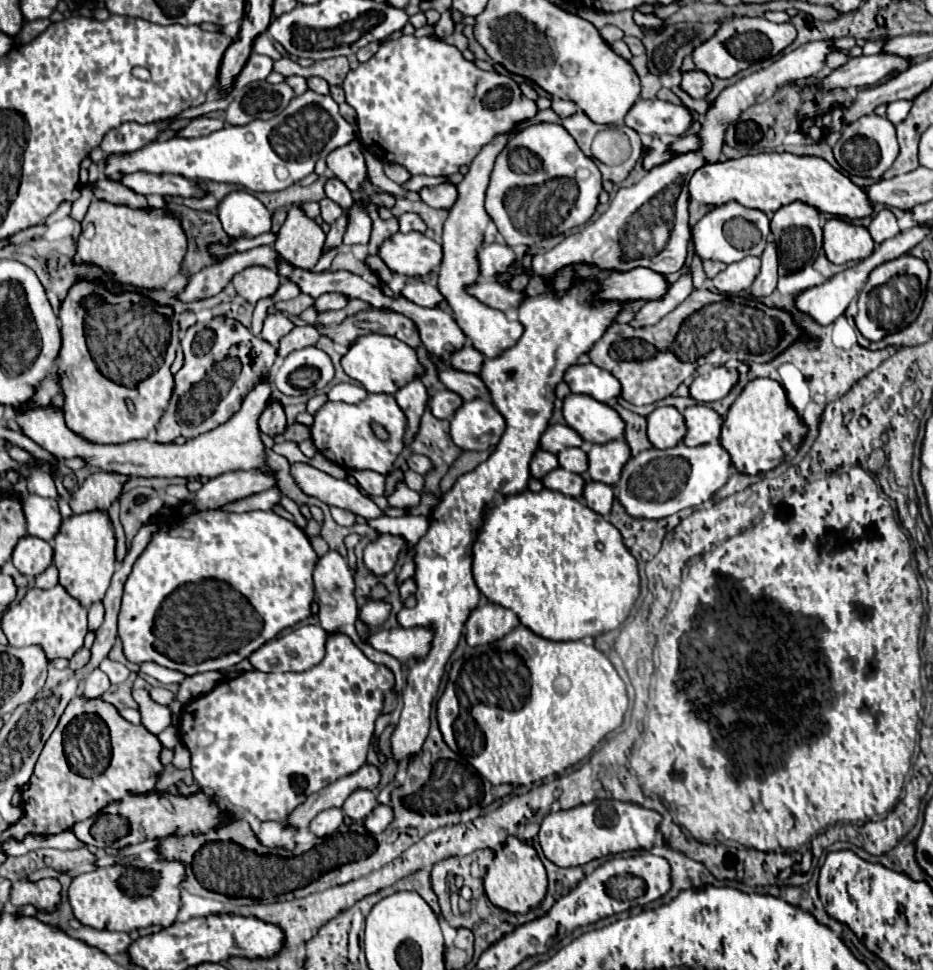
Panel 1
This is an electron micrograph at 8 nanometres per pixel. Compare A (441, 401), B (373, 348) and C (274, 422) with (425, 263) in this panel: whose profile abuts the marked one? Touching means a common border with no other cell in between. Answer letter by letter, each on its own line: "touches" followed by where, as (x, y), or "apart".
A: apart
B: apart
C: apart

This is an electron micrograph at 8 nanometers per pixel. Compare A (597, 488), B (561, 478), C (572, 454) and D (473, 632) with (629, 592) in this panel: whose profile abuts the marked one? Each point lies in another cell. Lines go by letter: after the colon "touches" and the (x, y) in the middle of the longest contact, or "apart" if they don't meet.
A: touches (593, 509)
B: touches (562, 493)
C: apart
D: touches (508, 608)

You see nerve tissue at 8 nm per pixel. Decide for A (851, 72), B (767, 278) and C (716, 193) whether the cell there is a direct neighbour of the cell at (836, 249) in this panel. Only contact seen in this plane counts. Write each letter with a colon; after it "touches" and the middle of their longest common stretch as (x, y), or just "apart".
A: apart
B: apart
C: touches (841, 217)

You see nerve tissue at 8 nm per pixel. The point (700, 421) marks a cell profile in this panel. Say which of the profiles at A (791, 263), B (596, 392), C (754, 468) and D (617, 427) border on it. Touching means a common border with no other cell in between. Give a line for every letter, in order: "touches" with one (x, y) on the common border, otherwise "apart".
A: apart
B: apart
C: touches (720, 430)
D: apart

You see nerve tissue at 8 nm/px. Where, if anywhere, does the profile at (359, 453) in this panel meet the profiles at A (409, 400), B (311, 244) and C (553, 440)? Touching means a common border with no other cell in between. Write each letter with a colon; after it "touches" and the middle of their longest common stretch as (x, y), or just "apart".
A: touches (403, 413)
B: apart
C: apart

